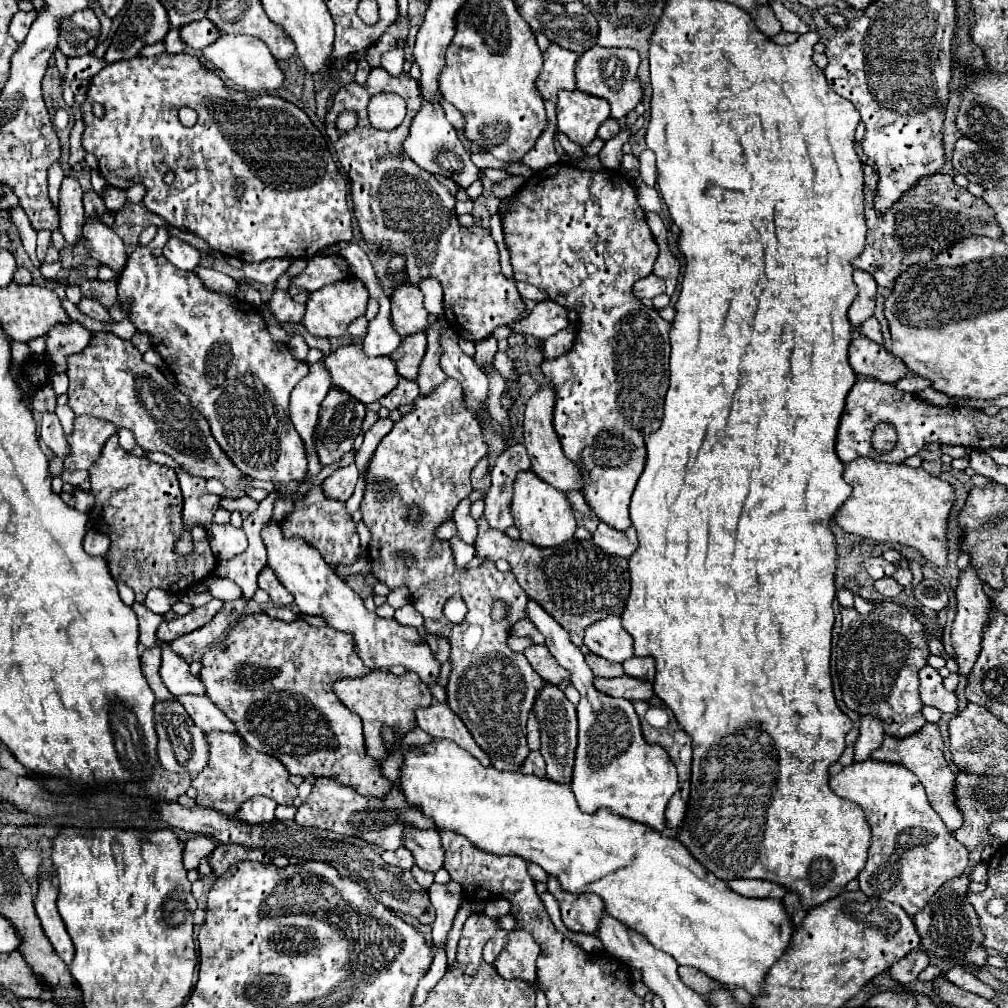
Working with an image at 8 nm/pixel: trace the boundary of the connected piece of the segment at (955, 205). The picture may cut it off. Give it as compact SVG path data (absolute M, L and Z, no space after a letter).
M864 164L864 194L866 194L866 248L860 258L854 260L856 270L864 270L874 276L878 286L890 288L904 270L914 264L926 264L960 238L966 236L988 236L1000 240L1004 232L1000 230L992 208L982 200L972 196L966 188L956 186L954 178L948 174L932 174L914 184L904 196L892 204L882 216L874 210L874 198L878 188L878 172Z

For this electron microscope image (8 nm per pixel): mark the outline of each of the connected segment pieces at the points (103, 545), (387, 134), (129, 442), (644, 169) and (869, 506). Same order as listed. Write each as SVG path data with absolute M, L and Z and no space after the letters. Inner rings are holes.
M94 528L88 530L88 534L84 538L84 550L90 556L106 556L108 548L110 548L110 538L104 532L94 530Z
M372 68L368 74L368 80L364 84L350 82L336 92L334 104L326 114L326 132L336 148L336 154L338 154L342 168L346 170L346 174L350 178L354 214L356 214L358 226L360 226L366 242L376 244L376 246L386 244L386 246L392 246L394 252L406 254L408 282L418 284L422 278L428 278L428 276L438 278L444 288L444 314L446 314L450 328L464 340L480 342L480 340L488 338L494 332L494 328L516 322L522 316L526 306L516 290L514 280L504 278L500 272L498 248L490 236L490 230L484 230L478 226L464 228L458 224L456 212L454 212L454 202L456 202L454 194L458 192L458 186L448 178L440 178L440 176L432 178L426 170L416 166L412 160L406 160L406 156L402 152L402 144L404 144L404 138L408 136L408 126L410 126L412 118L416 116L416 112L420 110L422 102L424 100L420 96L418 82L412 76L408 76L408 74L390 76L384 68ZM380 92L396 92L408 104L408 114L406 114L404 122L394 130L376 130L376 128L372 128L372 124L368 120L366 104L368 104L370 96L380 94ZM344 110L354 110L358 114L358 124L348 132L340 132L336 126L336 118Z
M118 428L116 434L118 434L118 438L120 438L120 446L122 446L126 452L130 452L130 454L134 454L134 456L144 456L144 450L134 442L134 438L132 438L132 434L130 434L128 430Z
M644 150L640 154L640 178L646 186L656 186L656 178L658 178L658 170L656 170L656 158L652 154L652 150Z
M856 458L844 468L844 480L852 482L852 496L840 506L836 512L836 522L842 530L850 534L858 534L868 540L876 542L890 542L890 544L902 544L918 550L930 564L946 568L948 564L948 518L950 510L956 502L956 494L950 482L944 482L932 474L928 474L922 468L910 468L906 464L882 464L874 462L870 458Z

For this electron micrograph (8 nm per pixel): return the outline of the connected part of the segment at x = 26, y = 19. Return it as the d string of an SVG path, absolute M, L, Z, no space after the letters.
M32 10L32 12L18 12L12 18L12 22L10 22L10 34L12 34L12 38L16 42L22 42L26 38L26 34L28 34L28 30L30 30L30 26L32 26L34 20L36 20L36 10Z

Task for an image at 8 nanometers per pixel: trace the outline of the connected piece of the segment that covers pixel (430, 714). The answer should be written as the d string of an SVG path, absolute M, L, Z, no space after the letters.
M434 702L428 708L418 708L416 722L434 740L452 740L474 758L478 758L484 766L490 766L488 754L484 754L484 750L476 746L472 734L468 734L468 728L464 726L464 722L460 722L460 718L456 718L456 714L452 714L452 710L448 710L448 704Z

